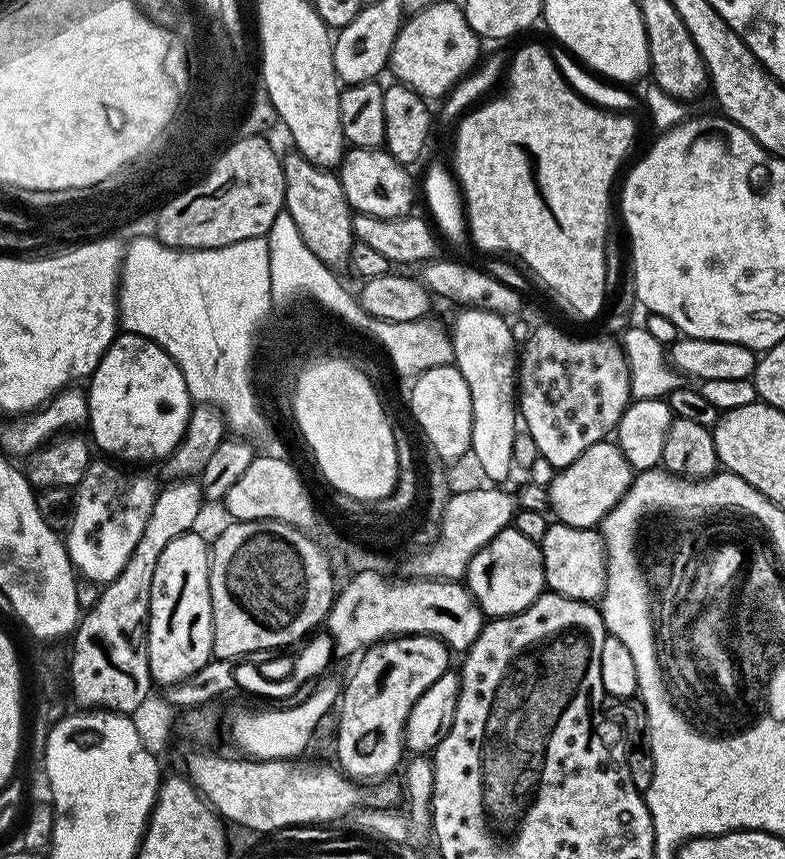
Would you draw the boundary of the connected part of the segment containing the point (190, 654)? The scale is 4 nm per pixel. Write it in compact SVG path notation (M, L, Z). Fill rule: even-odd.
M193 530L174 538L158 567L154 569L154 586L150 586L148 607L148 665L157 685L182 683L202 669L212 654L212 599L208 581L210 544Z

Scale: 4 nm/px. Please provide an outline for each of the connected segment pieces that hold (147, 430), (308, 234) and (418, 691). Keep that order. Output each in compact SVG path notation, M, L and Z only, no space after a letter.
M121 331L117 335L116 339L112 341L112 345L106 350L102 362L98 362L98 366L92 371L91 377L86 384L86 395L88 397L88 418L86 424L87 427L92 427L92 436L90 435L91 443L97 449L100 447L104 451L101 453L105 457L115 458L120 462L128 462L124 460L156 460L155 462L160 462L165 457L172 455L173 450L180 445L180 439L186 430L186 422L190 418L194 407L194 401L186 386L186 378L182 378L182 370L176 365L174 358L170 358L170 354L166 354L166 350L162 350L162 346L158 346L150 338L126 331Z
M292 150L287 157L283 157L284 166L284 211L294 218L294 226L298 226L298 234L306 246L310 246L310 254L318 258L322 263L329 266L337 266L349 259L352 254L352 246L356 240L356 235L352 229L352 217L354 215L352 208L348 205L346 194L342 190L342 182L335 171L320 168L299 152Z
M394 636L365 648L359 653L360 661L352 672L348 684L343 685L338 701L340 721L336 724L336 760L341 772L349 778L360 782L375 782L393 775L392 772L401 767L405 759L406 745L404 727L408 721L410 710L444 672L449 671L448 656L450 649L447 644L434 636Z

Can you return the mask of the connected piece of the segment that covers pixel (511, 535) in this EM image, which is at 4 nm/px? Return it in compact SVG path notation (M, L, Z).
M515 526L502 529L491 542L482 546L482 550L478 550L478 554L474 554L468 567L466 587L485 617L513 616L526 610L546 590L540 545L518 534Z

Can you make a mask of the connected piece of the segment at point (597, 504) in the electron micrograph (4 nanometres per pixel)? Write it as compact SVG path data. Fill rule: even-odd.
M611 439L590 446L570 466L559 469L553 475L548 489L548 506L551 515L566 526L579 528L596 528L606 514L619 500L627 494L634 479L630 462L626 462L626 454Z

